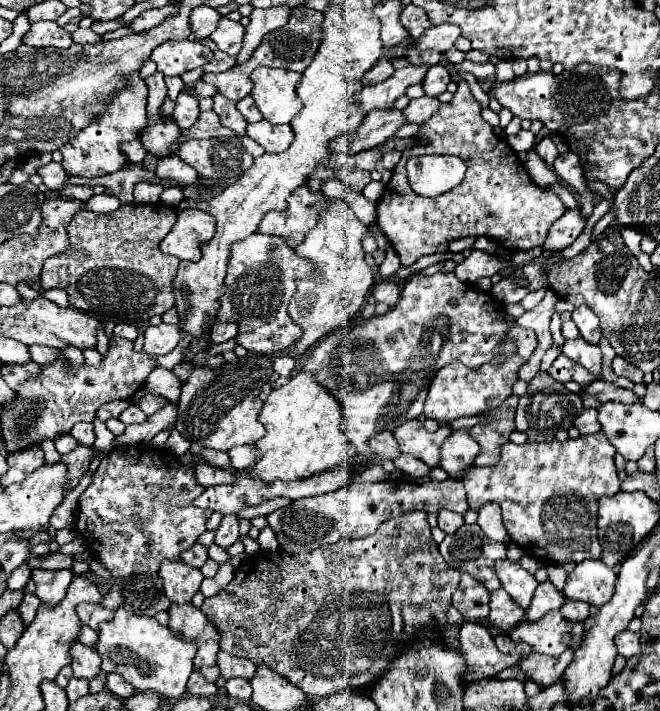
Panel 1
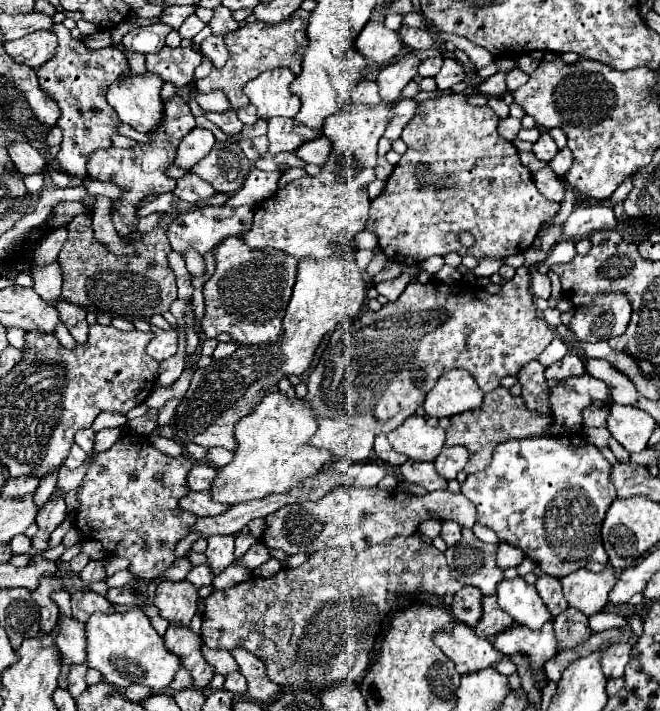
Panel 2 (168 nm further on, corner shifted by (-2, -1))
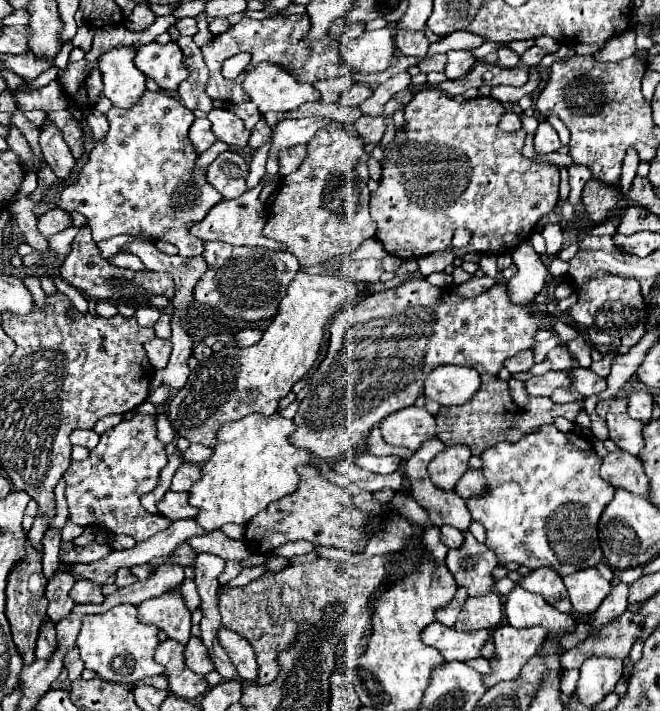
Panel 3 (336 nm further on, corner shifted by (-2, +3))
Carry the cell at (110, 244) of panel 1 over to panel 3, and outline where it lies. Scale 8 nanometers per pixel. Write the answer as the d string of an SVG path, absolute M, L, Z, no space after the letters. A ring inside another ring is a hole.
M84 224L80 226L74 242L72 242L72 252L68 254L66 262L62 264L60 276L64 282L74 286L78 292L82 292L86 298L96 300L96 302L112 302L114 306L118 304L128 304L132 308L138 306L148 306L152 296L166 296L172 298L174 294L174 282L170 274L166 272L154 272L154 270L128 270L128 268L118 268L110 264L106 258L102 258L96 242L90 236L90 228Z

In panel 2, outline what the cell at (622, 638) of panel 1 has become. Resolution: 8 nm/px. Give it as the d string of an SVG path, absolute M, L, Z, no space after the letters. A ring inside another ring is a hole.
M614 644L608 646L602 654L602 672L606 678L622 678L624 668L630 660L630 644Z

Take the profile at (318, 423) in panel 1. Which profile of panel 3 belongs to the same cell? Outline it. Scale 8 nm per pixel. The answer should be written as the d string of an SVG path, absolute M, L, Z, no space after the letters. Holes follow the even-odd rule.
M280 412L272 416L250 414L246 418L220 426L218 430L220 444L214 448L210 462L202 466L202 480L194 484L190 490L190 504L200 508L196 520L204 530L218 530L228 522L248 524L250 518L260 514L270 502L284 498L296 490L298 480L300 480L298 466L308 466L312 462L312 454L308 450L302 450L290 444L288 438L294 432L294 428L296 428L294 422L290 418L284 418Z

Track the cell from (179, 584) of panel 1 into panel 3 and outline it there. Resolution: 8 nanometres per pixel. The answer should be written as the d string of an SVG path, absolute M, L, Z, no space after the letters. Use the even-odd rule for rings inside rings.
M178 590L164 592L158 598L150 598L138 606L140 622L154 624L164 630L170 638L186 644L190 638L192 618L190 610Z

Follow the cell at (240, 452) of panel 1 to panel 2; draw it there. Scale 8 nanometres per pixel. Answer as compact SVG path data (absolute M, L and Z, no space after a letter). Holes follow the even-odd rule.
M210 448L208 454L206 454L206 458L210 460L210 464L212 464L214 468L222 468L222 466L230 464L232 456L234 456L234 452L224 450L224 448Z

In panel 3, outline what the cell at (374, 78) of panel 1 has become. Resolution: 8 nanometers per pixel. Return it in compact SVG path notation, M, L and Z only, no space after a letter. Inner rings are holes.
M352 84L346 92L340 94L338 102L342 106L360 106L370 96L372 96L372 88L370 86L366 86L366 84Z

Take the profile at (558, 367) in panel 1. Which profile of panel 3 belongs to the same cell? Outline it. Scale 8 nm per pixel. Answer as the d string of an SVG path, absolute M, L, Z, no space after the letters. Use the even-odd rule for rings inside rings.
M564 344L556 346L554 350L550 350L548 360L552 364L552 370L560 370L560 372L570 372L576 368L576 360L570 356L568 348Z

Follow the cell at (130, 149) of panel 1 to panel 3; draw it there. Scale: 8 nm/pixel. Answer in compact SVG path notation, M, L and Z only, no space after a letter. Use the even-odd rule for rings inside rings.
M92 110L92 112L88 114L86 124L90 126L92 138L94 138L96 142L102 142L102 140L104 140L104 134L108 134L108 120L106 120L106 116L104 116L102 112L98 112L98 110Z

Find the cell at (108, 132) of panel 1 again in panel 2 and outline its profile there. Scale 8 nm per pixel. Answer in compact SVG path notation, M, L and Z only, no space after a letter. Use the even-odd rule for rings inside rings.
M56 24L50 30L54 30L54 34L58 36L58 50L54 52L54 58L38 68L36 74L40 86L58 102L62 110L58 126L64 132L64 140L56 158L60 160L64 172L78 180L86 180L88 156L94 150L110 148L110 136L116 132L114 124L118 122L118 116L104 98L106 90L112 82L118 82L118 78L130 74L130 66L126 62L126 56L114 46L92 52L84 46L84 42L74 40L64 24Z

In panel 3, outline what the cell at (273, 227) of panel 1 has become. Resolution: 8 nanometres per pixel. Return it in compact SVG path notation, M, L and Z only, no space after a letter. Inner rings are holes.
M330 122L318 134L308 142L308 156L300 164L300 168L288 176L284 176L282 186L276 194L276 200L268 208L266 226L262 228L262 234L266 238L272 238L286 246L286 252L294 254L300 262L300 266L310 268L318 266L328 258L334 258L338 254L352 254L364 240L372 238L376 234L376 226L368 212L368 160L370 154L364 150L366 140L348 124L344 122Z

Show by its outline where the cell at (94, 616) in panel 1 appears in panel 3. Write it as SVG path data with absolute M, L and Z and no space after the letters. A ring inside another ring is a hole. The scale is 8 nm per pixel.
M76 580L74 588L70 590L70 598L76 604L102 604L104 602L104 594L100 592L100 586L90 582L90 580Z

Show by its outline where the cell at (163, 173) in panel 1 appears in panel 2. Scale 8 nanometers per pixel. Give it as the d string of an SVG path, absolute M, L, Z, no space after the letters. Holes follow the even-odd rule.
M194 128L182 138L182 142L178 146L178 152L176 152L176 162L174 164L182 166L182 168L192 168L206 154L210 154L214 144L216 144L216 138L210 130Z

